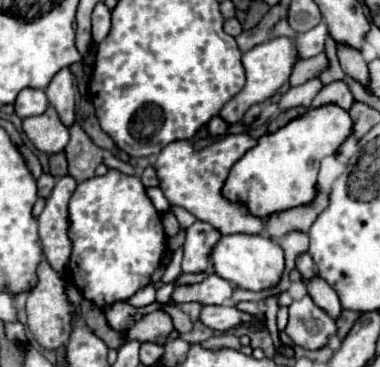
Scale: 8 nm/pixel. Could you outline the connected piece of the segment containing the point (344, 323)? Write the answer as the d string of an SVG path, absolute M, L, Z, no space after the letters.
M342 310L342 314L336 318L336 326L338 326L338 336L340 336L340 338L344 338L344 336L350 332L350 328L352 328L352 324L356 322L358 316L360 316L360 314L354 312L354 310Z

